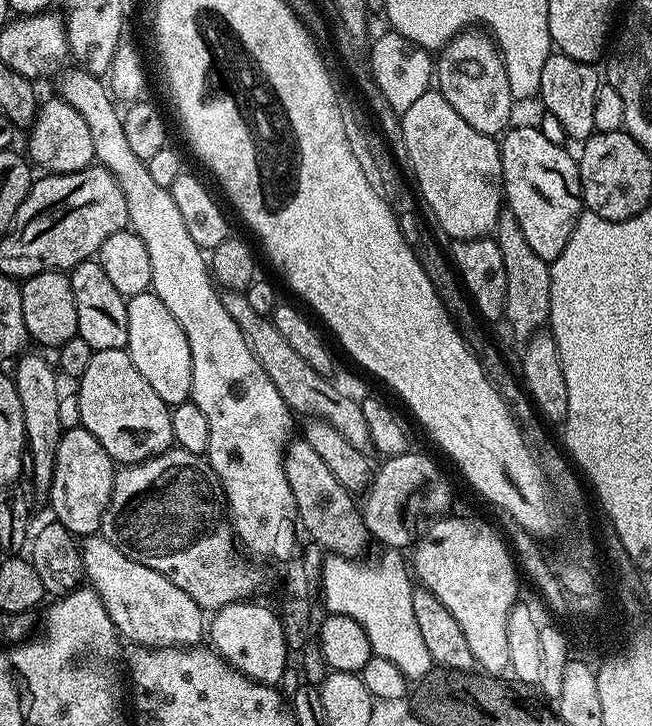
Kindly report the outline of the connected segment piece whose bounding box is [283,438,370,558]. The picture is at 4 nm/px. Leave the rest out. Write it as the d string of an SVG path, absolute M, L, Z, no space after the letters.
M296 438L285 447L283 472L294 495L297 519L303 531L305 528L325 548L325 553L349 558L359 557L360 551L370 544L359 505L357 501L355 504L355 497L351 492L338 482L333 471L326 466L325 460L311 449L309 443Z

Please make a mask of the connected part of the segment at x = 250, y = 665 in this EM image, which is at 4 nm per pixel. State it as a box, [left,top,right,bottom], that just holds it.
[206,599,290,685]

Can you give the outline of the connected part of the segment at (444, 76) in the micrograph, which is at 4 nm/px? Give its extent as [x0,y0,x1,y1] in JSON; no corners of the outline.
[434,30,514,138]

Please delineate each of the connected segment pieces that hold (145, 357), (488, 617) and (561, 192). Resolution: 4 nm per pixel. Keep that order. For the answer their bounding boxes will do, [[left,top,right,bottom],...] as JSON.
[[127,290,192,406],[410,514,518,674],[499,126,582,262]]

